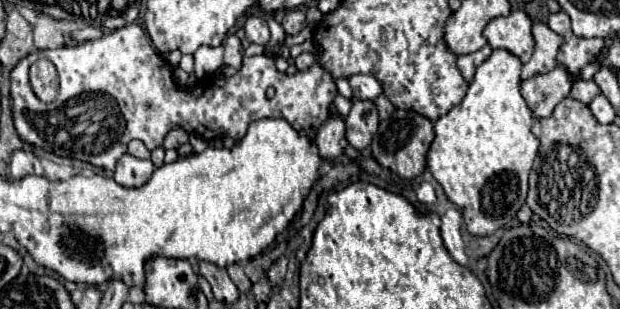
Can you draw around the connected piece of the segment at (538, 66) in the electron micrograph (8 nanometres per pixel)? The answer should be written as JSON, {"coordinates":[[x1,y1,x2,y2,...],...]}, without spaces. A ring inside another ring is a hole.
{"coordinates":[[537,22,531,28,533,32,533,40,535,40,535,48,533,48,533,56,527,64,523,64,523,72,521,72,521,80,529,80,537,74,545,74,549,70,553,70,557,66,557,50,563,42,563,38,559,34,555,34,547,24]]}

